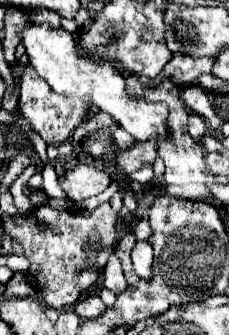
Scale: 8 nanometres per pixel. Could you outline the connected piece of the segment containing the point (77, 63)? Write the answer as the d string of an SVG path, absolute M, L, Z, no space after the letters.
M47 23L35 25L23 29L21 43L25 45L25 51L31 59L31 65L35 71L57 91L65 97L79 97L87 99L101 111L113 115L113 119L131 133L137 141L147 141L151 137L165 137L165 119L167 119L167 105L163 103L145 103L143 99L133 99L125 93L125 77L115 69L113 63L97 63L93 59L87 59L75 49L75 41L69 33L63 29L53 29Z

